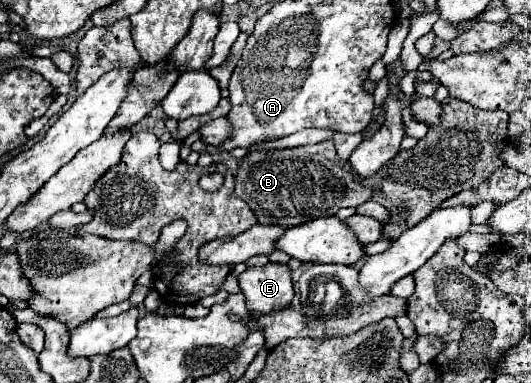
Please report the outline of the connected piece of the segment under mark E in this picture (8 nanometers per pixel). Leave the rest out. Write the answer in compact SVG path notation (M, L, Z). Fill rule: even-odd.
M268 262L266 266L246 268L238 276L238 286L246 296L246 308L256 314L284 310L294 298L292 270L288 264Z

